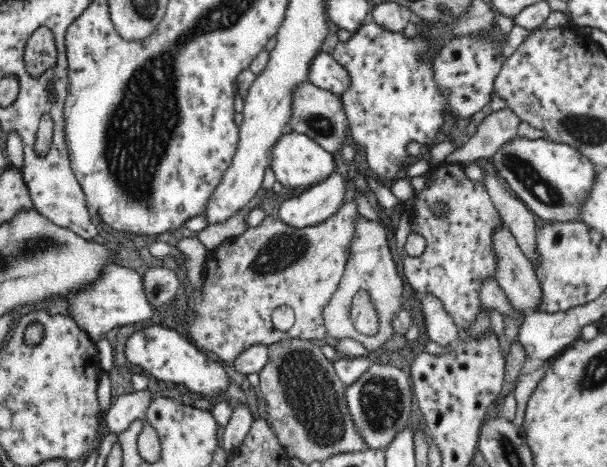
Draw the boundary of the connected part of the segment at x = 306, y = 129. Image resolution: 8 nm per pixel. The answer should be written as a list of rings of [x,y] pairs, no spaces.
[[[311,83],[300,84],[292,92],[292,114],[287,128],[291,128],[298,134],[311,137],[324,150],[332,154],[342,151],[345,146],[345,140],[349,136],[348,119],[340,96],[330,93],[328,90],[317,88]]]

